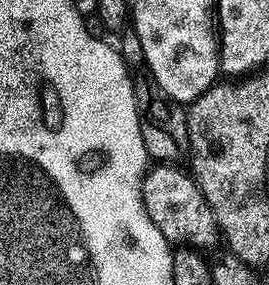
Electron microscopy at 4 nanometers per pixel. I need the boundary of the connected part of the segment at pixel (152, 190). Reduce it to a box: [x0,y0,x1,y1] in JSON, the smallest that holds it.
[143,163,217,247]

